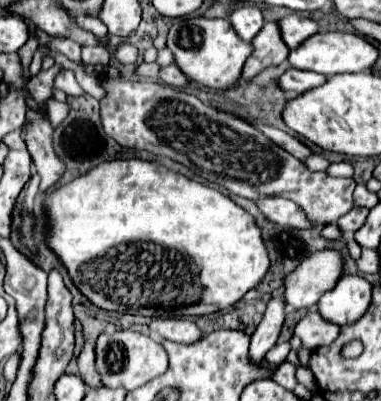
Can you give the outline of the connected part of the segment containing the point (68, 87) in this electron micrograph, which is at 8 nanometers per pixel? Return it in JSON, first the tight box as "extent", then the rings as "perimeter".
{"extent":[55,70,83,96],"perimeter":[[[73,70],[59,72],[59,74],[55,76],[55,88],[63,90],[67,96],[81,96],[81,94],[83,94],[81,86],[75,82],[75,74],[73,74]]]}

